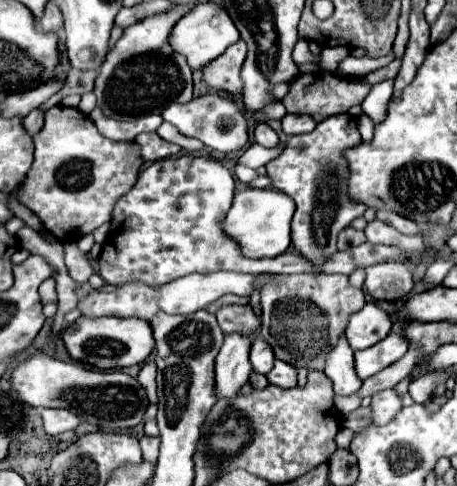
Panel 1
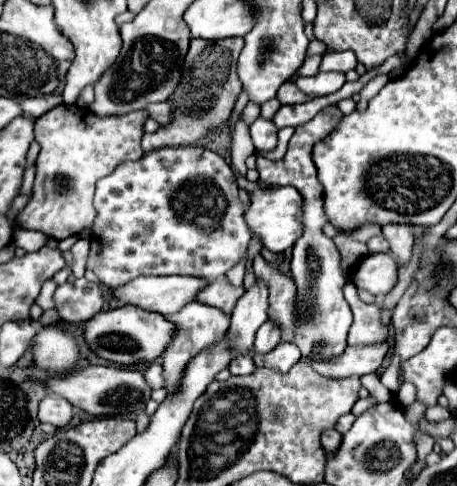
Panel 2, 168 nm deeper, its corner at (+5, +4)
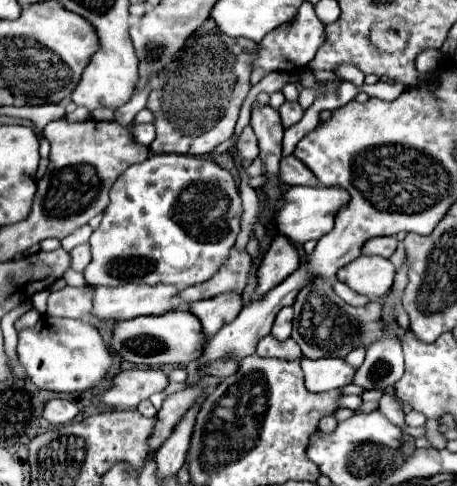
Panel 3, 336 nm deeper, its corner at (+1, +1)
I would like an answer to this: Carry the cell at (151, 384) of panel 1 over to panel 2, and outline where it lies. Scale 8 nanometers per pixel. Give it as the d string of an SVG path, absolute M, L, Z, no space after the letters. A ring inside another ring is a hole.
M151 363L143 375L151 389L161 389L161 365L159 363Z

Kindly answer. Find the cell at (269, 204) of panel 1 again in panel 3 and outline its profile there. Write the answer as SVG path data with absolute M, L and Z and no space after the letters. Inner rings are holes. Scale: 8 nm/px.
M291 186L285 192L285 206L281 208L281 212L275 216L275 224L277 224L277 232L289 236L289 240L293 240L295 244L305 244L307 240L319 240L321 236L325 236L327 232L333 230L335 224L335 214L339 208L349 204L349 194L339 188L339 186Z

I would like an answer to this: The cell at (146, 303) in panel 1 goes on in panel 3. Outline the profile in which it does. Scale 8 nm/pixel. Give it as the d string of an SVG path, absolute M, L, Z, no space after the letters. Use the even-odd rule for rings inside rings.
M65 286L59 292L51 292L47 302L47 316L61 318L87 318L93 308L93 298L89 286L73 288Z

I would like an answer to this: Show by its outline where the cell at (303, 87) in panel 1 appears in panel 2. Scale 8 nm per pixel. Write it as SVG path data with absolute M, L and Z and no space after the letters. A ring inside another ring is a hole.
M287 81L285 85L281 85L281 89L277 91L277 99L281 101L281 105L295 105L295 103L307 103L315 97L305 95L303 91L297 89L297 85L293 81Z

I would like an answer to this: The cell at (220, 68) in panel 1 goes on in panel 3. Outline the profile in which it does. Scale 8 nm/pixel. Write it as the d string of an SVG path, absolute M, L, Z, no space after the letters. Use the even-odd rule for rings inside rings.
M207 18L175 58L157 72L157 88L151 90L147 110L153 112L157 138L149 146L155 154L205 156L221 142L233 136L241 104L251 90L251 64L257 58L257 42L247 38L229 38ZM227 88L227 90L209 90Z

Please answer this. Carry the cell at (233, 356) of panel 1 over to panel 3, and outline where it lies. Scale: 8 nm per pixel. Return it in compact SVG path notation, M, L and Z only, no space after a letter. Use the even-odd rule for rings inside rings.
M277 234L265 252L263 264L257 272L257 290L253 294L253 300L261 298L265 292L269 292L273 286L281 284L291 272L295 272L301 264L301 254L297 246L283 234Z

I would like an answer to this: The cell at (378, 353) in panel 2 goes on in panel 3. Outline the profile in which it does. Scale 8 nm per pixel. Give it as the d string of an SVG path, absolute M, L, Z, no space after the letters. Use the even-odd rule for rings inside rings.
M301 358L305 388L309 392L327 392L351 384L355 370L349 368L341 358Z

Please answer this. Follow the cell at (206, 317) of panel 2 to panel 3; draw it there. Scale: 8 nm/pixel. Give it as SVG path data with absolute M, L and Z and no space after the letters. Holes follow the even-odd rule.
M223 292L219 296L213 296L209 300L199 300L189 306L191 312L201 320L203 332L211 338L217 334L225 324L233 322L237 318L237 312L241 312L241 296L237 292Z

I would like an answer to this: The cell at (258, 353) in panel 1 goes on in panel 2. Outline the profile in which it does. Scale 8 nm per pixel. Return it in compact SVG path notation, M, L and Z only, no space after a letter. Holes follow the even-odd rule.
M267 321L267 323L263 323L263 325L261 325L261 329L257 331L257 339L255 339L255 353L265 355L265 353L273 351L273 349L279 345L279 335L281 335L281 333L277 333L277 329L273 329L273 325L269 325L269 321Z

